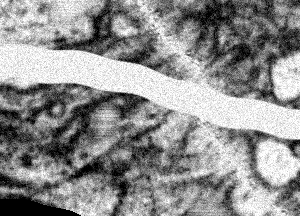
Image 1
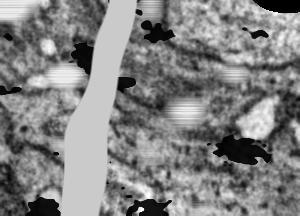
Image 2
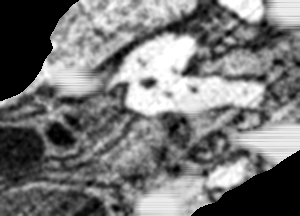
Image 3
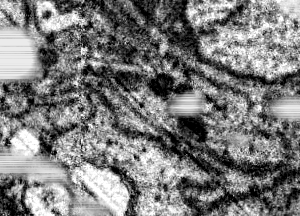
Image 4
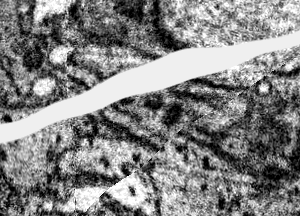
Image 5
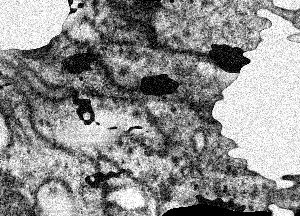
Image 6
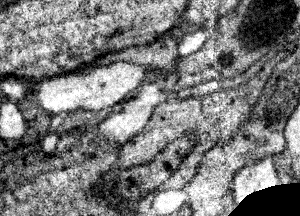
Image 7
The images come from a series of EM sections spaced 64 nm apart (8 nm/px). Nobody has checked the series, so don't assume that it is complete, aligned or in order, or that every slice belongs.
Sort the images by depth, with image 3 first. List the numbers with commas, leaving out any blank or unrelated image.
3, 7, 6, 2, 5, 4, 1

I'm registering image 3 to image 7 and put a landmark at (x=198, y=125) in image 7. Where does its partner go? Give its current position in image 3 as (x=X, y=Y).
(x=134, y=157)

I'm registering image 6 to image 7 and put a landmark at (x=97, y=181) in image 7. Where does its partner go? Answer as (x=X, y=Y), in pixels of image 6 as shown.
(x=209, y=176)

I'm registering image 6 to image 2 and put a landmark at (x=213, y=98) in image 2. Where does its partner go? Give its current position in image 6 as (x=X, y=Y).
(x=201, y=99)

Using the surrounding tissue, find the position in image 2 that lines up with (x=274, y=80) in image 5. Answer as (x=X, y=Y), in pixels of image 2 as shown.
(x=266, y=83)

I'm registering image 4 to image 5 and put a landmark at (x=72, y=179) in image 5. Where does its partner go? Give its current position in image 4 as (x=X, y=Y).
(x=78, y=159)

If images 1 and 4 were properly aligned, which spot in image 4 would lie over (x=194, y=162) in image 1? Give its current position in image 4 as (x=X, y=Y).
(x=99, y=156)

